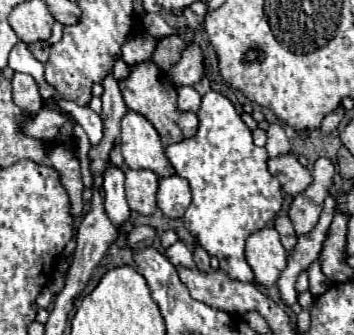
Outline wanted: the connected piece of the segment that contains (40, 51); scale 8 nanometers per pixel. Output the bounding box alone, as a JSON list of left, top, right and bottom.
[28,40,50,64]

